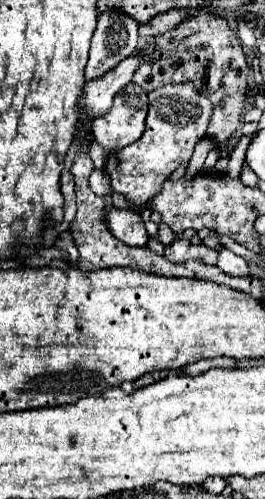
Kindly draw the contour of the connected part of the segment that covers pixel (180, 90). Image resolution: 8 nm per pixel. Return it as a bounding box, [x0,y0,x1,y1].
[106,83,210,207]

